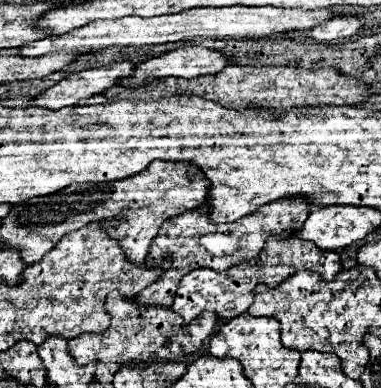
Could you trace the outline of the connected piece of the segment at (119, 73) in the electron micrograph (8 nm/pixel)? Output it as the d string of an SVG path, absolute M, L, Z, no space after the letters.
M120 61L120 63L110 63L110 65L98 67L98 69L86 69L86 71L68 75L54 87L40 93L34 99L34 105L48 107L48 109L78 105L80 99L88 99L92 95L104 93L108 87L116 85L120 79L132 77L132 75L134 75L132 61Z

